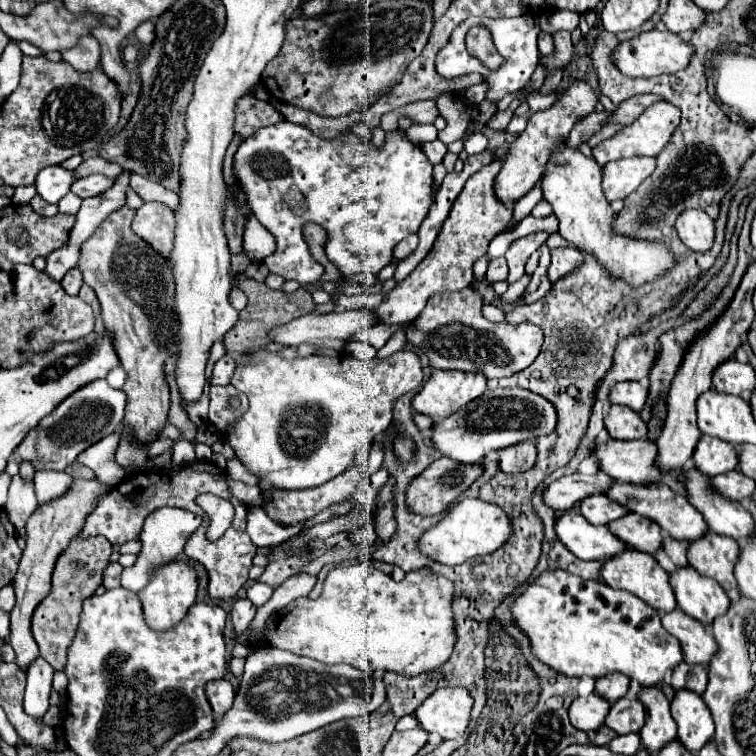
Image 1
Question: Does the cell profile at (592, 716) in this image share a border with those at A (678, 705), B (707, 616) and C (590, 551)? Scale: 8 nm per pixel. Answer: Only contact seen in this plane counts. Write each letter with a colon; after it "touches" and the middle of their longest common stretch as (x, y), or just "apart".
A: apart
B: apart
C: apart

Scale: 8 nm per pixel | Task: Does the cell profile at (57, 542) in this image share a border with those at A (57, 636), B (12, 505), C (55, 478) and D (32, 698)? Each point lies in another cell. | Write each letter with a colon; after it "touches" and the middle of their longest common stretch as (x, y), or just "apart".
A: touches (46, 596)
B: touches (29, 516)
C: touches (57, 496)
D: touches (32, 662)

